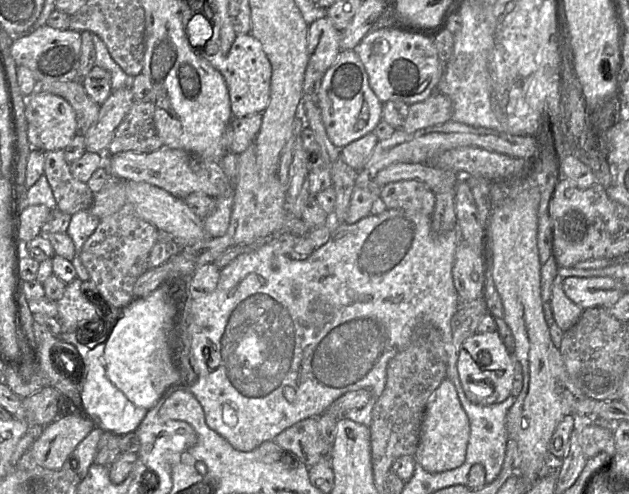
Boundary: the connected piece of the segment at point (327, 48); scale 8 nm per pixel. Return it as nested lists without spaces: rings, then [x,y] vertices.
[[[325,16],[311,23],[307,31],[308,66],[325,72],[341,51],[339,40],[340,31],[328,17]]]

